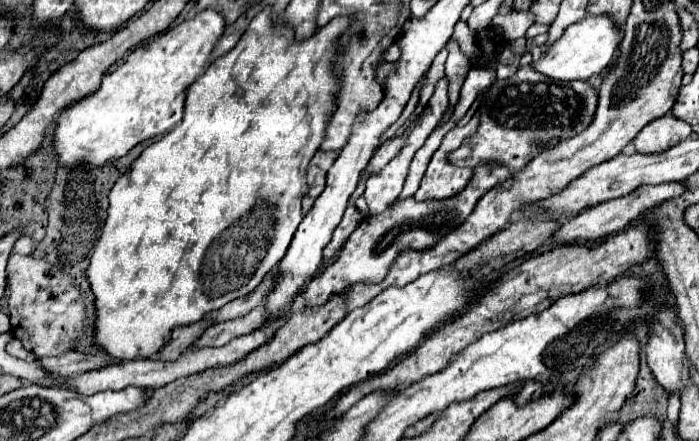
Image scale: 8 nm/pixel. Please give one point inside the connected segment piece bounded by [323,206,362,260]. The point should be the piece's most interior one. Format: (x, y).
(352, 217)

